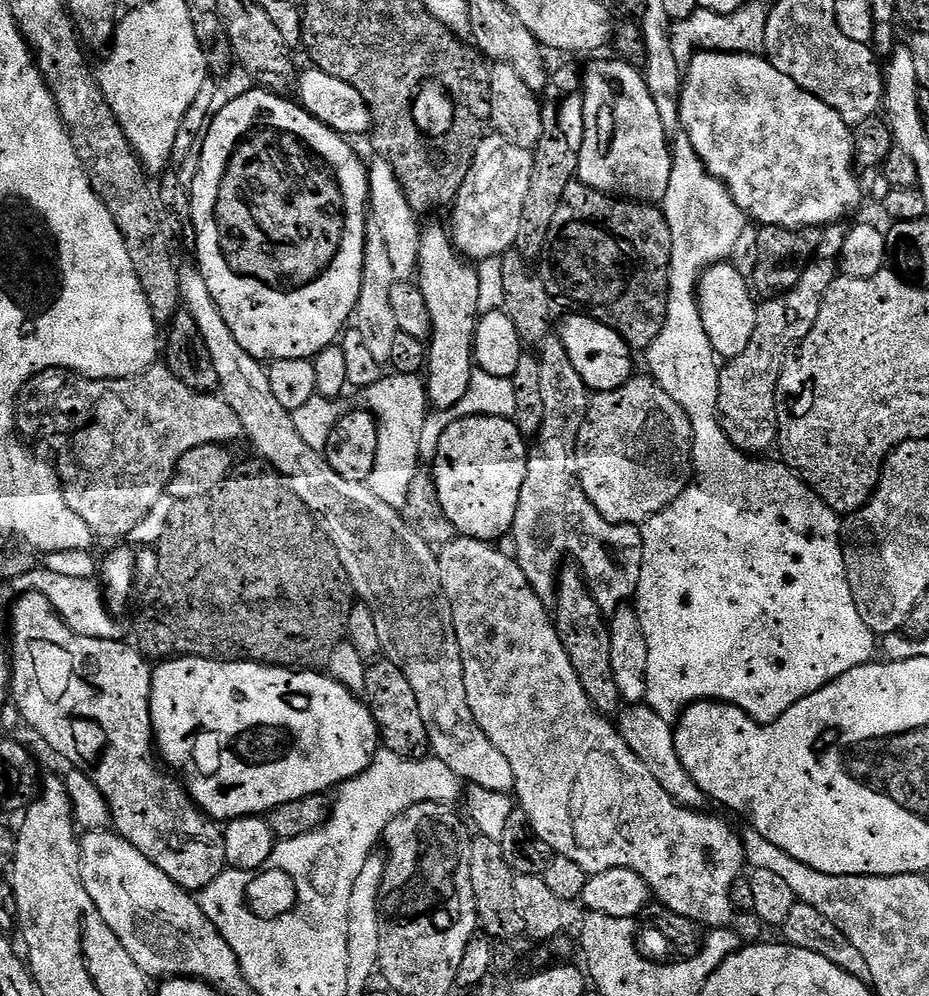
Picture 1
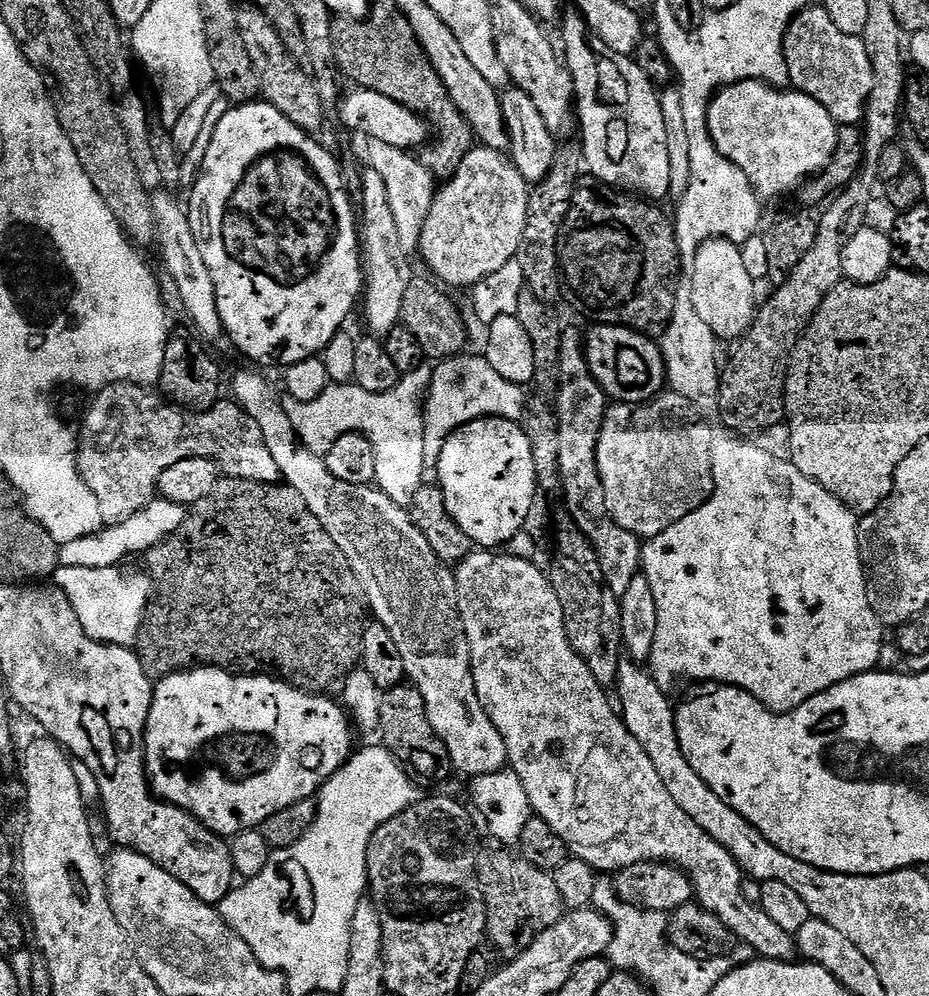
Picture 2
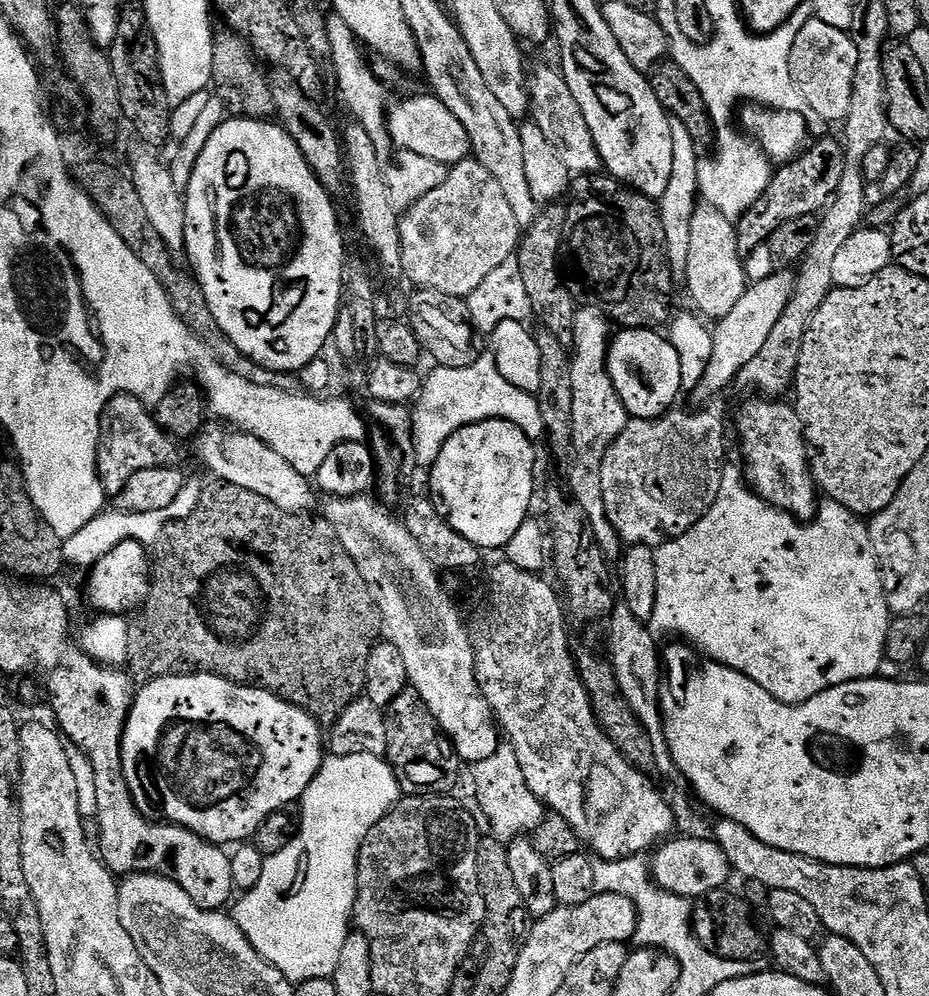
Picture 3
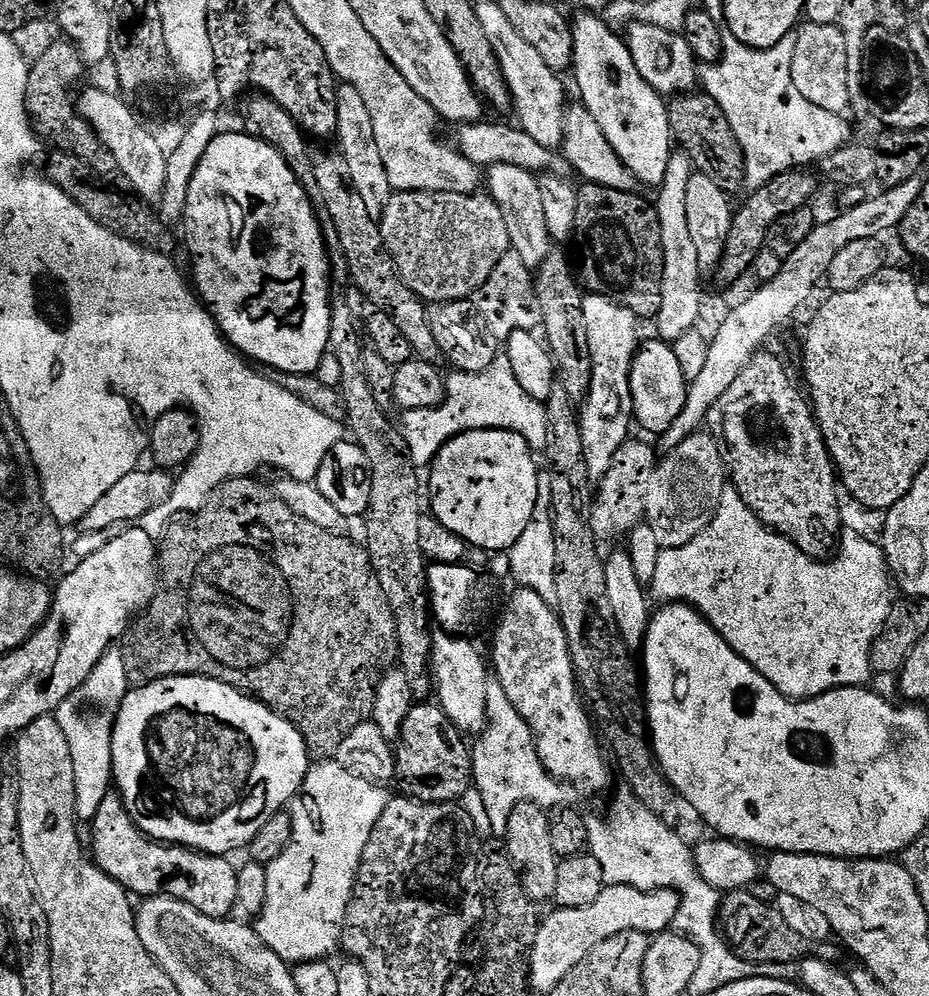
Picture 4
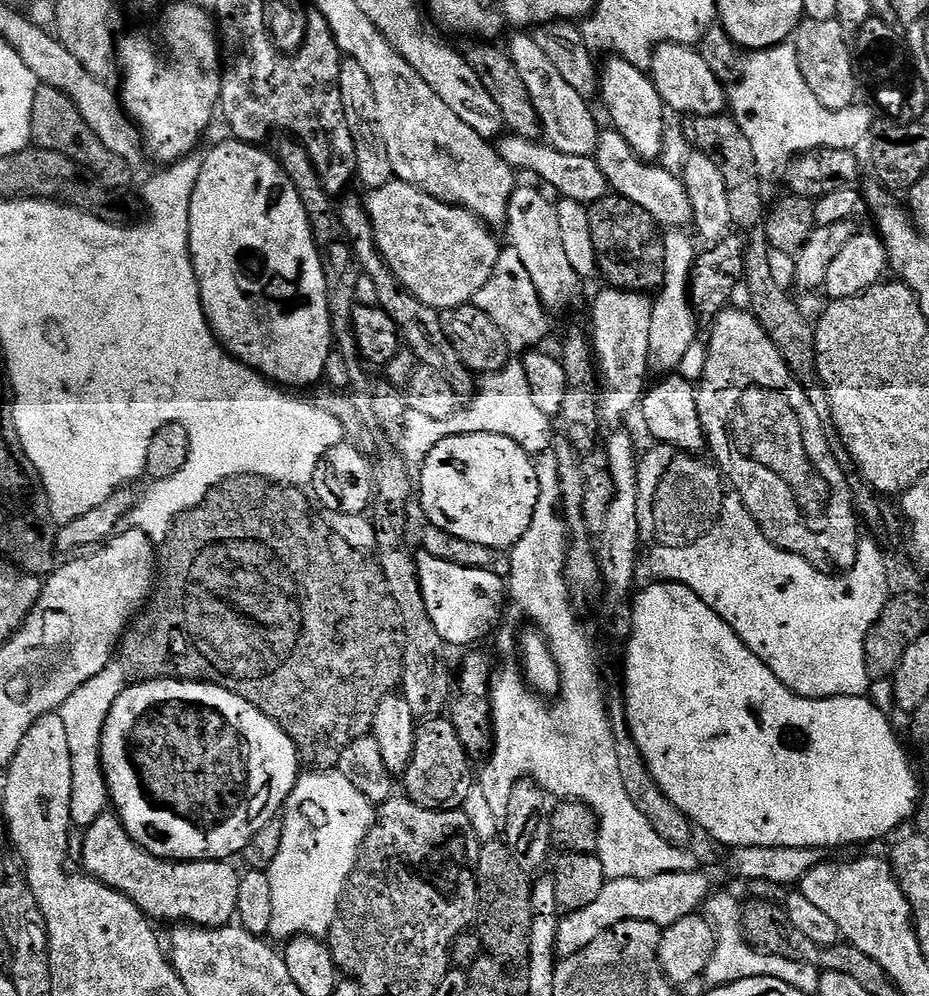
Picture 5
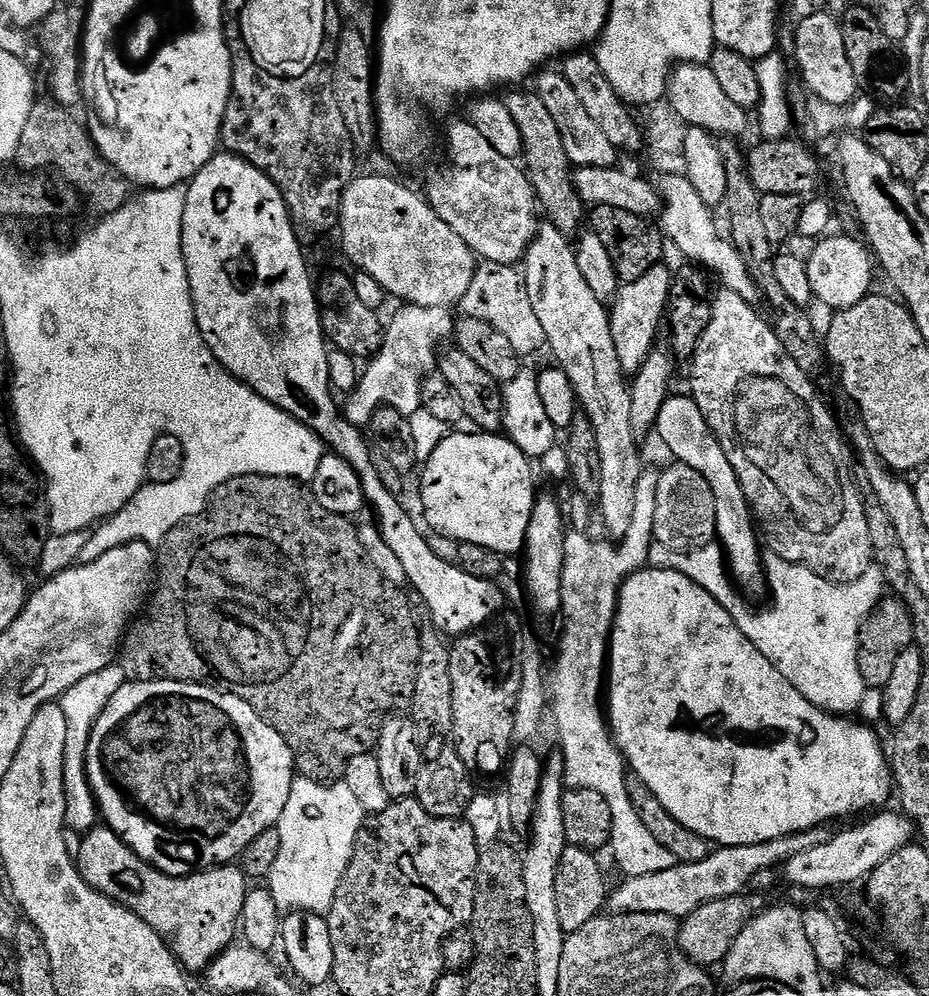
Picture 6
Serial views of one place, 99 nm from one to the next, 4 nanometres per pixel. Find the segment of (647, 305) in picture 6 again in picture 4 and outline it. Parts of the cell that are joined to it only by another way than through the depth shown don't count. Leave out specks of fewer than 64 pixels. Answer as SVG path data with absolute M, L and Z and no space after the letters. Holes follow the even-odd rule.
M603 294L585 295L582 314L586 317L586 338L590 341L592 377L588 397L579 405L578 415L588 479L600 482L610 470L619 448L629 442L628 431L634 428L630 374L642 343L641 321L629 308Z

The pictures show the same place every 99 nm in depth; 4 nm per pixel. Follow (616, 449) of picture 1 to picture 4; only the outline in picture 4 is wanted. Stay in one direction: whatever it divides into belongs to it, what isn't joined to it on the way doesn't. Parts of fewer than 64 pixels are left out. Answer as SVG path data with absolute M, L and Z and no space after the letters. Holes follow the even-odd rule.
M701 430L686 437L685 441L672 452L663 457L664 461L652 472L652 477L645 479L640 495L640 508L643 519L654 530L661 549L686 546L686 542L694 542L706 526L718 514L718 506L722 502L722 494L726 487L726 469L724 455L720 452L720 445L716 437Z

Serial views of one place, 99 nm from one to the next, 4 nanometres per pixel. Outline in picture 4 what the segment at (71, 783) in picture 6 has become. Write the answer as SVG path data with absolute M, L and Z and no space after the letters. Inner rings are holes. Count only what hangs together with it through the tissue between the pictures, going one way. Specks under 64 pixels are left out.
M112 648L101 658L98 666L86 678L86 682L68 700L63 700L54 713L58 726L62 726L62 734L66 734L66 742L70 742L70 758L74 762L74 786L76 787L76 815L81 821L91 822L98 814L98 806L102 806L102 798L110 794L112 779L112 724L104 716L91 716L83 712L87 704L96 708L119 708L121 702L130 691L126 678L126 662L124 653Z

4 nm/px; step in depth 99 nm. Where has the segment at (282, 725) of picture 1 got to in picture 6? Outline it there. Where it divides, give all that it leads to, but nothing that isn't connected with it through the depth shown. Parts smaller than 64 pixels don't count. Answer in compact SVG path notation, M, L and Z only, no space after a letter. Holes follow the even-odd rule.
M137 680L125 682L118 694L110 698L106 710L102 710L90 734L90 746L86 750L86 774L103 823L120 836L127 848L134 850L138 858L154 865L167 876L192 876L195 872L206 872L209 868L231 865L244 853L246 846L250 846L250 842L258 838L258 834L279 825L282 810L286 810L286 802L290 798L294 761L292 752L278 730L270 727L253 708L242 702L242 698L229 692L219 692L216 688L208 688L204 684L183 684L177 680Z

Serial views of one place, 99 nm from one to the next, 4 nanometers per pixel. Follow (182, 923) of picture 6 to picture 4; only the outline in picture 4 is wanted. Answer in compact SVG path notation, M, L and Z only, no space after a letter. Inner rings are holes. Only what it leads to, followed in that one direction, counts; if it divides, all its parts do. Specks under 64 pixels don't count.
M116 794L102 798L102 806L98 806L98 814L90 822L90 828L91 859L133 897L173 896L207 916L228 918L233 915L232 908L237 907L238 878L237 869L234 864L232 868L231 859L151 840L132 821L131 814L124 808L123 800Z

